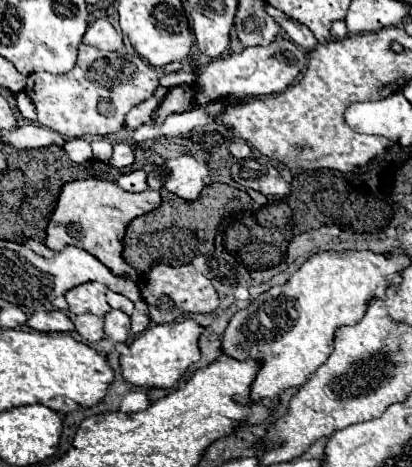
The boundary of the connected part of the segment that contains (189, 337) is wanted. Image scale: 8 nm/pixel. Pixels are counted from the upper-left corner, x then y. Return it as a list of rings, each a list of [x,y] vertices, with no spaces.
[[[190,316],[172,324],[150,324],[132,344],[130,354],[120,356],[122,376],[126,382],[142,388],[172,388],[180,376],[202,358],[200,354],[200,334],[204,328]]]

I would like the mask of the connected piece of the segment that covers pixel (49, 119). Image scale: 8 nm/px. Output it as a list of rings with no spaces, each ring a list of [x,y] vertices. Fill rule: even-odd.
[[[80,44],[78,62],[70,72],[60,76],[46,72],[30,74],[24,92],[32,98],[42,126],[56,130],[64,138],[94,138],[120,132],[130,108],[150,98],[158,86],[154,66],[146,64],[140,56],[104,52]]]

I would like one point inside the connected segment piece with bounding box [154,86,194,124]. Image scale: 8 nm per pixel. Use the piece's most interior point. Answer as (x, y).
(180, 98)

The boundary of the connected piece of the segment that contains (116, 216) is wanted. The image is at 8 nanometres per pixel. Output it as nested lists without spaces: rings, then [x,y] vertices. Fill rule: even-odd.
[[[86,178],[86,180],[74,180],[62,186],[62,192],[58,196],[58,204],[54,208],[54,214],[46,228],[46,246],[50,250],[62,250],[68,244],[80,246],[94,254],[102,264],[106,264],[114,274],[138,278],[136,270],[128,266],[122,260],[122,238],[126,232],[126,226],[136,216],[142,216],[146,212],[152,212],[160,206],[160,194],[154,190],[144,190],[140,194],[132,194],[116,186],[116,182],[110,180],[98,180],[98,178]]]

